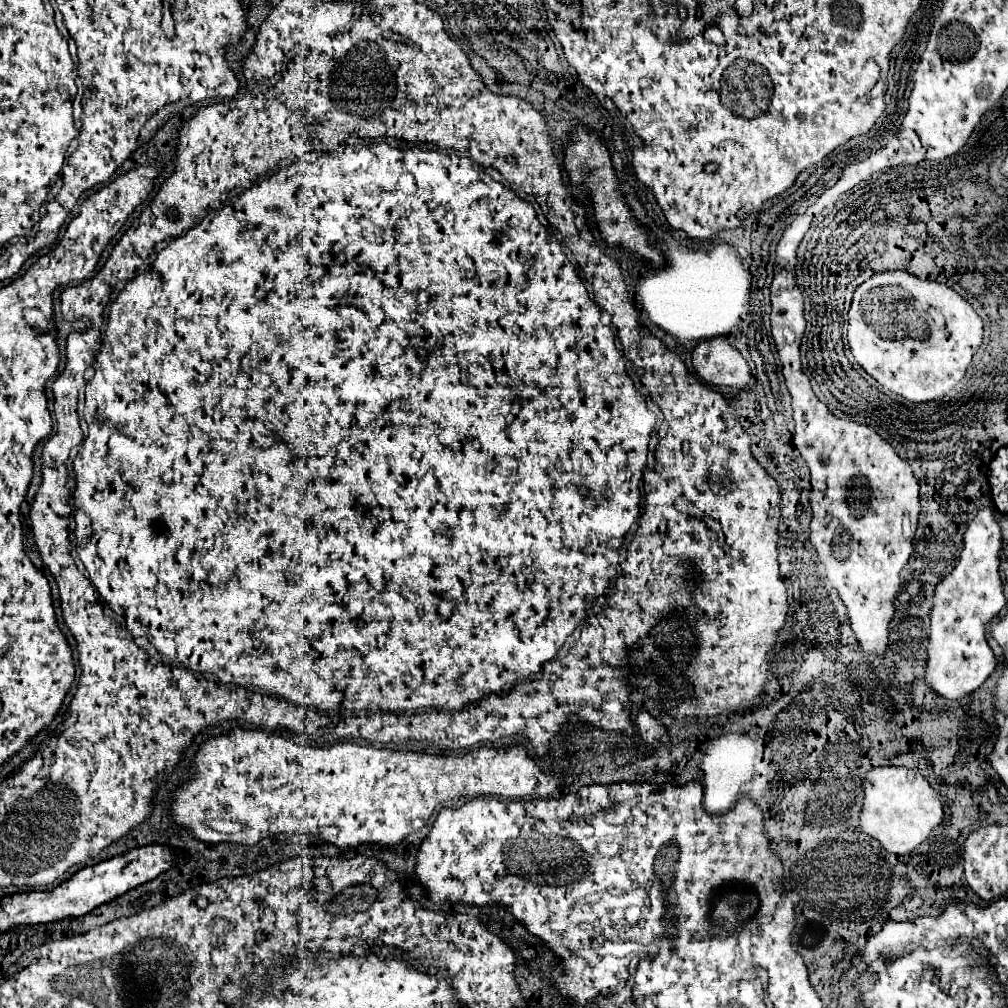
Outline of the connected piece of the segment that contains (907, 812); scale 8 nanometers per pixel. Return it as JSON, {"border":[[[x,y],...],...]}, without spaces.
{"border":[[[878,766],[866,774],[860,830],[878,840],[886,850],[894,854],[910,854],[942,820],[942,802],[922,774],[896,766]]]}

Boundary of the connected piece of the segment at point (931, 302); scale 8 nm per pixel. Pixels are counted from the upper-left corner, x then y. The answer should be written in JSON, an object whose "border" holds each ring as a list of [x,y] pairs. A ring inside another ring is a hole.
{"border":[[[890,270],[874,274],[856,288],[847,336],[856,362],[874,380],[878,378],[878,384],[910,402],[932,402],[950,394],[954,382],[962,382],[982,342],[982,326],[972,306],[946,284]],[[910,336],[914,336],[914,344]]]}

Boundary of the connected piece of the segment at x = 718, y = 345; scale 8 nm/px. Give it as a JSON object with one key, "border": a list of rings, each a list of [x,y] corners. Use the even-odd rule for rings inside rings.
{"border":[[[726,338],[700,342],[692,352],[692,364],[698,376],[712,386],[728,386],[744,390],[752,382],[752,372],[742,354],[728,344]]]}

